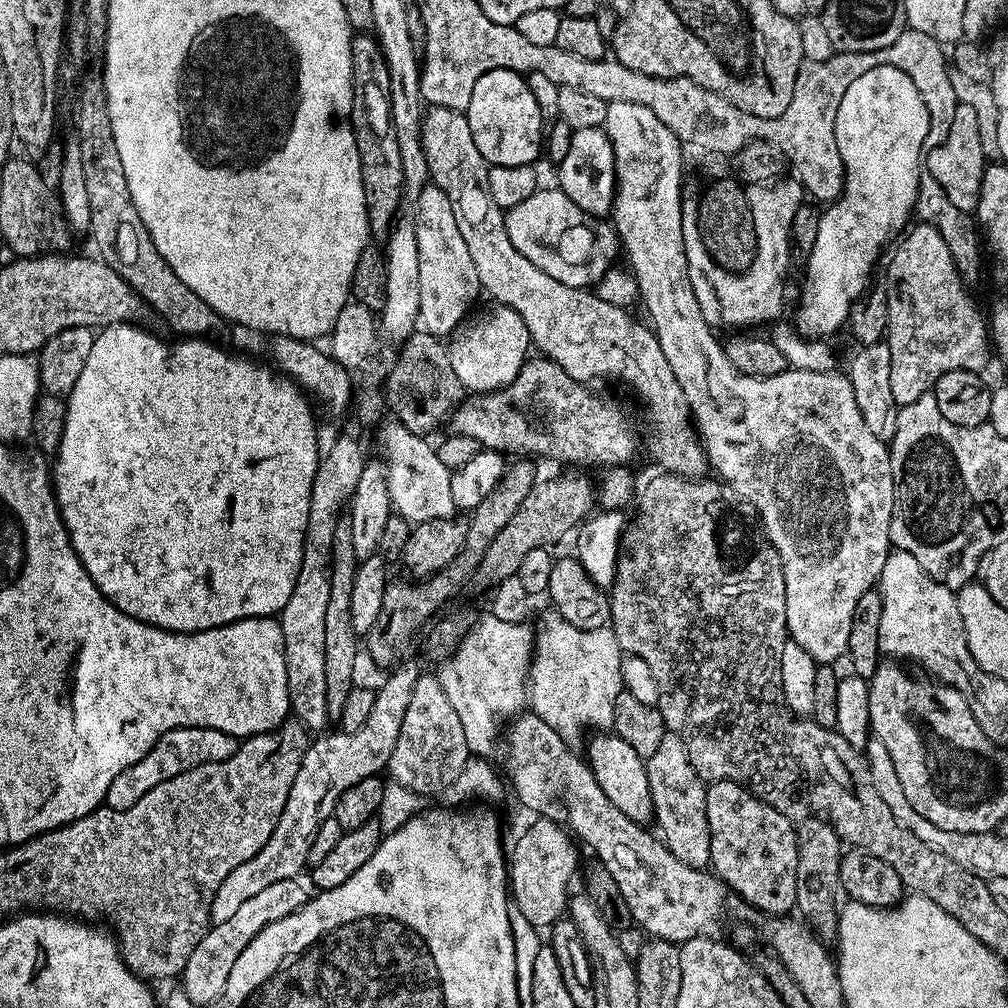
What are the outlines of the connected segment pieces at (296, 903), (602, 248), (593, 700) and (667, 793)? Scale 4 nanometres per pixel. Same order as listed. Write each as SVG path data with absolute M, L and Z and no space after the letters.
M299 879L274 882L274 886L266 886L266 890L248 899L229 920L209 927L202 942L198 942L198 947L194 949L194 954L190 954L190 962L186 962L182 973L182 991L188 995L190 1002L198 1006L212 1005L226 990L226 978L230 978L230 970L234 970L234 962L238 962L238 954L242 954L244 947L270 921L286 918L308 903L310 892L300 883Z
M556 186L541 187L534 194L530 194L526 202L518 202L518 206L507 209L504 221L506 234L510 234L510 242L514 242L514 250L518 250L522 258L534 262L534 266L538 266L542 274L550 274L550 278L566 286L591 289L599 283L608 268L617 263L616 255L621 255L622 252L620 237L617 236L615 227L607 219L583 212L566 193Z
M549 614L544 620L544 625L534 636L534 655L531 657L531 667L527 677L527 703L532 704L531 711L546 726L554 729L565 742L571 741L571 736L579 734L583 728L591 724L611 725L616 699L622 694L622 677L620 666L622 653L619 647L588 648L585 633L574 626L570 626L561 616Z
M665 734L658 742L658 750L647 757L650 798L654 813L654 824L657 824L659 835L664 845L682 862L691 868L707 869L710 864L710 830L706 818L705 781L694 770L686 754L682 738L675 734Z

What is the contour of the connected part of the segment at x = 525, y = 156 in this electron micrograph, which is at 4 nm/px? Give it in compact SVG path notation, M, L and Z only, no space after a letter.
M499 68L482 74L482 78L474 82L474 94L470 94L466 115L470 134L474 134L478 151L489 166L535 165L536 159L542 156L542 133L546 122L541 118L538 102L534 102L534 94L530 94L528 81L521 73Z

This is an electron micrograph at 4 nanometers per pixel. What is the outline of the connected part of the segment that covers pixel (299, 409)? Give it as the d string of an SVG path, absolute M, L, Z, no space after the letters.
M135 323L109 324L101 328L94 335L94 346L90 346L90 355L86 358L86 366L82 366L82 374L78 377L74 390L66 397L64 409L64 433L60 439L60 447L54 453L52 468L50 467L50 483L56 498L56 504L60 508L60 519L66 526L70 542L83 562L84 569L88 571L88 577L98 586L98 590L120 612L141 620L154 628L162 628L166 632L205 632L211 628L220 628L223 624L234 624L238 620L248 620L251 616L275 617L290 602L290 594L294 590L294 582L298 578L298 570L302 562L302 550L304 549L304 531L308 529L308 515L310 514L310 502L312 501L312 485L316 483L316 468L322 459L322 444L316 441L316 420L312 417L312 408L308 405L309 397L305 395L295 380L281 374L279 371L271 372L244 356L231 356L224 348L216 344L207 344L204 338L180 338L177 344L163 344L156 336L143 332L142 327Z

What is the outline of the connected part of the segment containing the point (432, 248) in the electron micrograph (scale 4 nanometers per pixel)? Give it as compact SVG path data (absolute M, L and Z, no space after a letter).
M429 183L428 187L420 191L414 208L418 234L418 324L431 336L448 338L465 323L464 315L471 310L476 295L481 295L478 270L474 270L474 261L470 258L470 250L466 250L466 241L458 231L458 222L454 222L454 206L450 206L450 198L446 198L446 194L442 194L436 184Z

